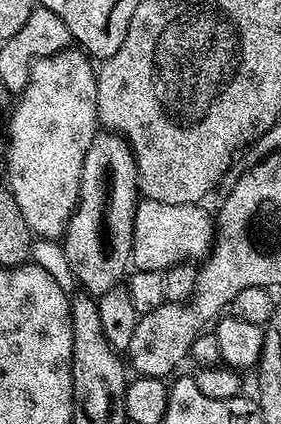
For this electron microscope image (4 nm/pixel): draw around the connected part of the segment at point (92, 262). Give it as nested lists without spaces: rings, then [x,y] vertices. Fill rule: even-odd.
[[[99,132],[94,135],[92,144],[84,156],[84,168],[80,176],[80,192],[78,193],[78,209],[70,217],[66,233],[60,241],[64,248],[64,256],[68,256],[68,264],[72,267],[74,281],[85,293],[97,296],[108,292],[119,285],[127,277],[128,269],[134,253],[134,217],[140,201],[138,188],[138,169],[134,153],[126,139],[117,132]]]

